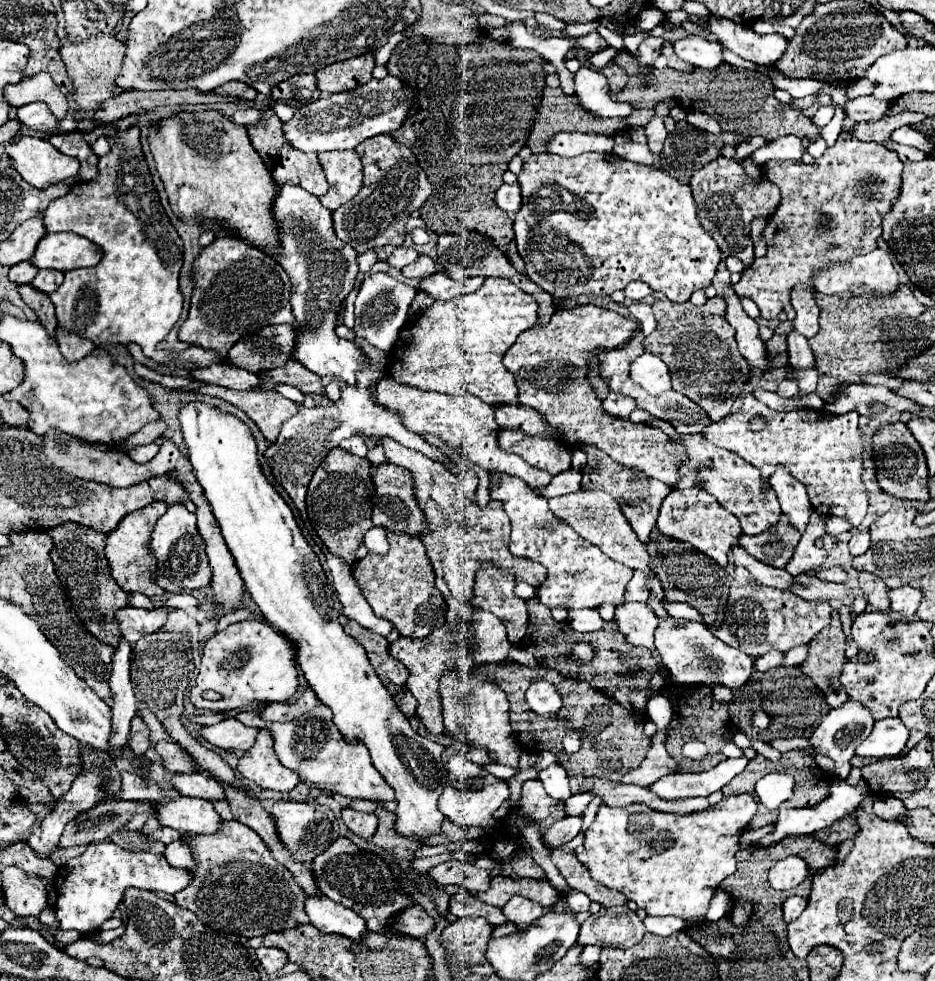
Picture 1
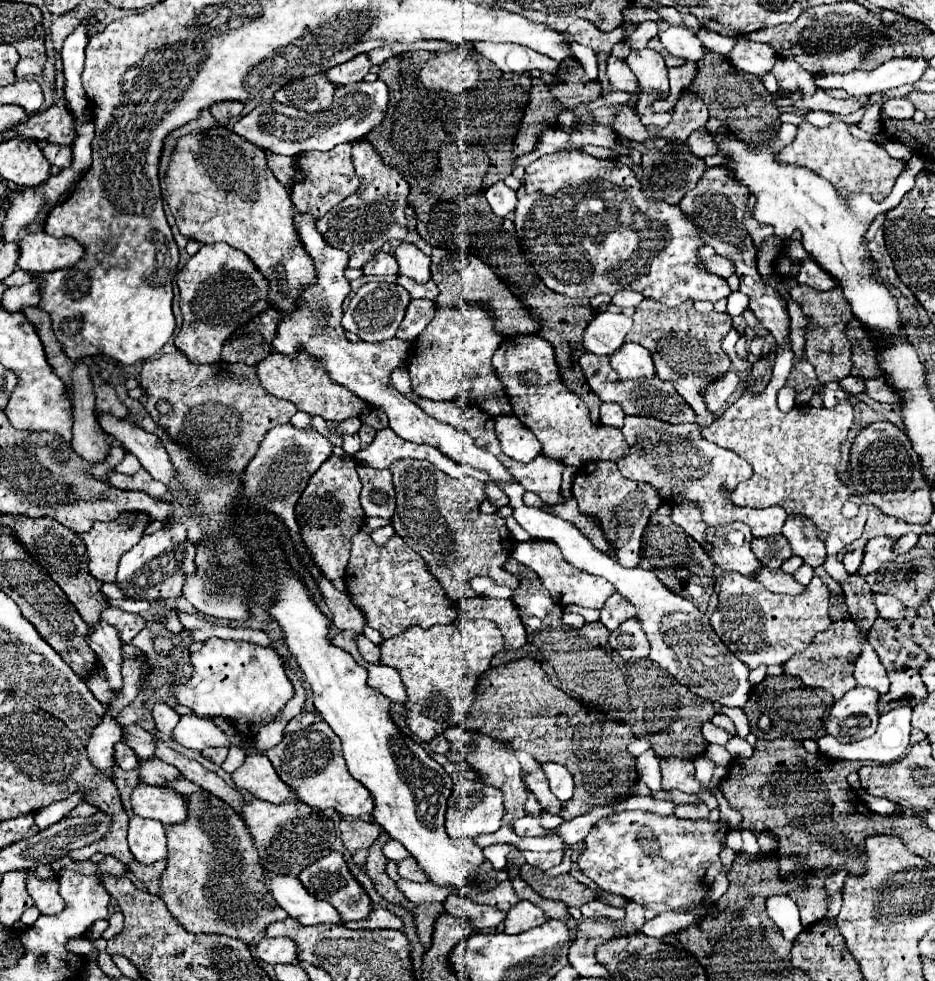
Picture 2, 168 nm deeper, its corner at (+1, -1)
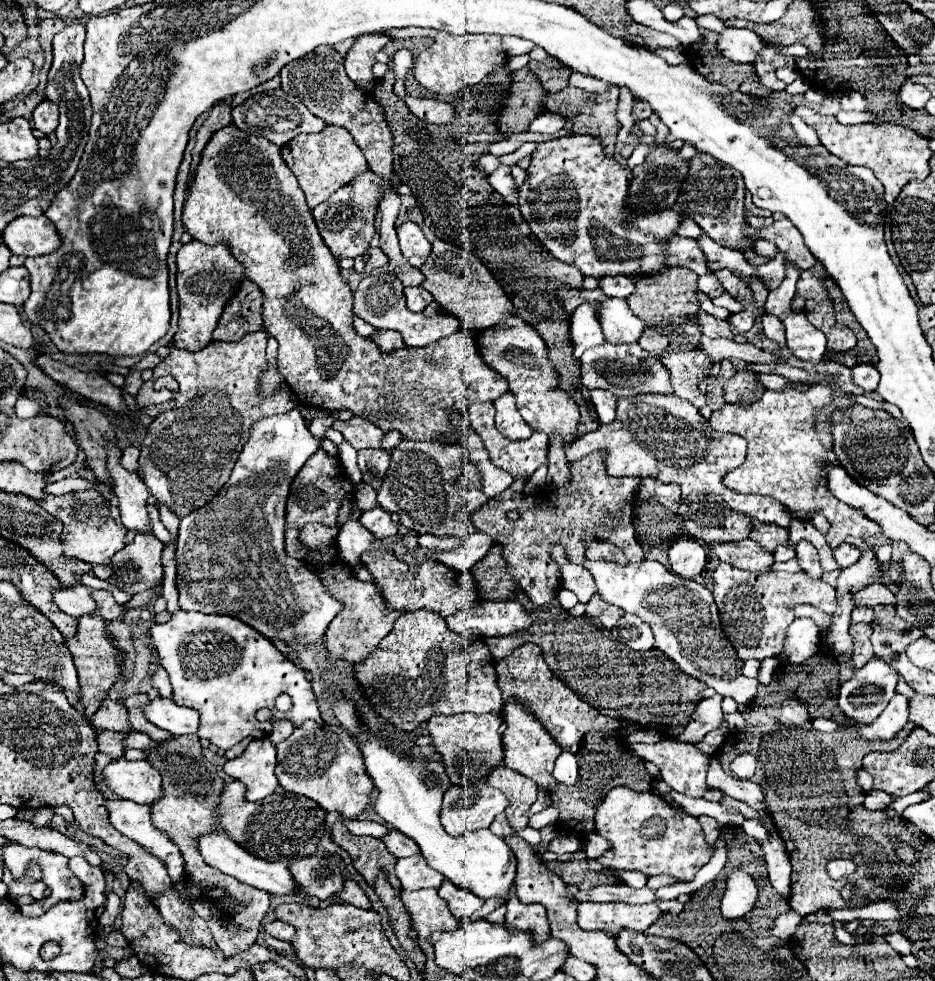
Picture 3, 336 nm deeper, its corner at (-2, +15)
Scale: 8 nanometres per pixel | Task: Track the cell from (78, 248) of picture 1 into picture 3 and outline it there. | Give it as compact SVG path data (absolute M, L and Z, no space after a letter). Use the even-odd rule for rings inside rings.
M18 216L4 228L2 244L6 244L12 254L44 256L60 246L60 236L46 216Z

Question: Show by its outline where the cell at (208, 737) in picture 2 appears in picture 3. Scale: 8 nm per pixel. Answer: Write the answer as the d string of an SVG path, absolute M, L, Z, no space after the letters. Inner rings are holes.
M156 698L144 704L144 716L154 726L180 736L180 734L194 734L198 730L200 714L192 708L184 708L174 704L170 698Z

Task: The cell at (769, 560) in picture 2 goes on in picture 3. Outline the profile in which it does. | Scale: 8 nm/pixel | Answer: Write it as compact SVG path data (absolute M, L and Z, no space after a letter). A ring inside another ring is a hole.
M752 518L752 532L750 538L762 546L764 552L774 552L780 544L788 542L788 530L776 524L764 524L756 518Z

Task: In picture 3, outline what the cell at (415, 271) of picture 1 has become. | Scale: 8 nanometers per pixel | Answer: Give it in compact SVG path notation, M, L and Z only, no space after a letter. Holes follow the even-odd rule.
M408 220L400 226L396 226L396 232L398 232L398 240L400 240L400 252L414 268L420 268L432 250L430 242L426 240L420 226L416 222Z

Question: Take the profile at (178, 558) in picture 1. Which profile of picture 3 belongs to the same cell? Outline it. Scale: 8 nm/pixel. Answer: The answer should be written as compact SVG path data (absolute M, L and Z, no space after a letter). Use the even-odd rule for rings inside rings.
M136 534L134 542L112 558L112 576L108 582L128 594L156 586L164 574L160 554L162 542L154 534Z

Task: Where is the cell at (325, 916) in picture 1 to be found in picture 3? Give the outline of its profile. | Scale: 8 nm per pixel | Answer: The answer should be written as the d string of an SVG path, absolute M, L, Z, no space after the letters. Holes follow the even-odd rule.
M210 832L206 836L200 836L196 840L196 848L208 866L214 866L216 870L220 870L224 874L230 874L236 880L240 880L252 888L260 888L264 892L278 894L278 896L294 896L294 892L296 892L296 882L284 862L268 862L268 860L260 860L256 856L250 856L244 848L234 844L234 840L230 840L230 836L224 832Z

